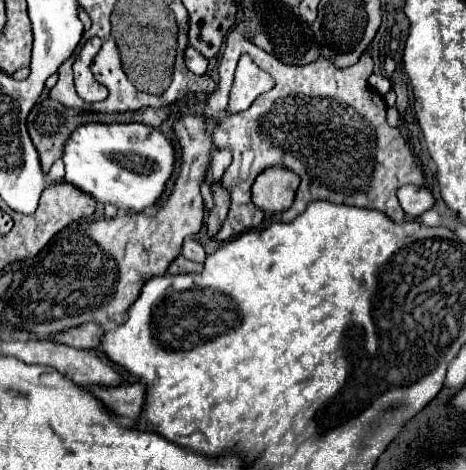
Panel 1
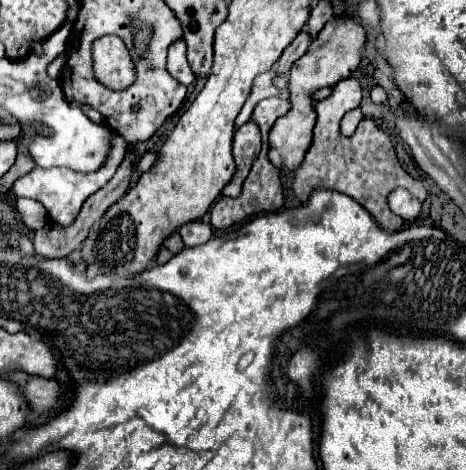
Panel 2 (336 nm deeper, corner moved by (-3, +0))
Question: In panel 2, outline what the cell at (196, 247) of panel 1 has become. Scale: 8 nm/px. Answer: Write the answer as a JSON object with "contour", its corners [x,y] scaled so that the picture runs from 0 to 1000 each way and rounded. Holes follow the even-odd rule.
{"contour":[[[416,468],[416,472],[403,472],[386,485],[386,498],[391,498],[391,511],[399,523],[429,523],[438,515],[451,511],[455,502],[455,481],[446,472],[433,472],[433,468]]]}

